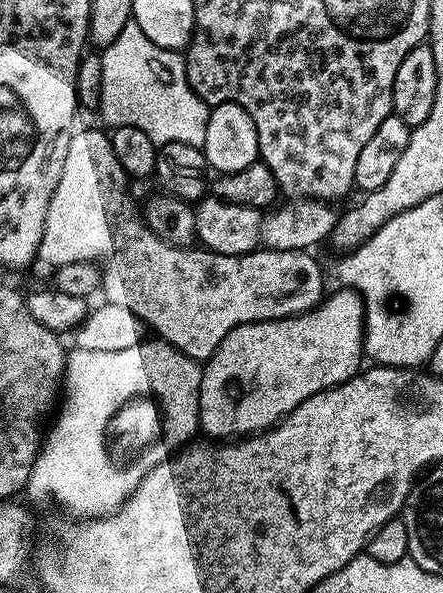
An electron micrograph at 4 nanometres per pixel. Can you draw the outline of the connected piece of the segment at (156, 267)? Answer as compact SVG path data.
M104 128L101 129L81 129L74 132L71 143L67 147L67 159L63 159L63 175L59 175L59 187L55 187L55 195L51 195L51 203L47 207L47 223L45 224L45 234L41 240L41 247L38 253L40 260L46 261L50 267L56 267L63 263L75 263L76 261L95 261L103 263L101 270L101 289L105 293L104 300L110 305L127 307L141 317L141 320L157 328L156 333L160 340L167 341L176 349L180 349L187 356L204 363L209 360L211 354L223 343L223 339L235 327L246 325L252 321L270 321L276 317L294 317L296 313L306 313L309 309L315 309L321 304L325 289L325 277L321 274L321 265L312 256L312 252L304 249L292 249L291 251L279 251L278 249L267 249L258 247L252 253L245 253L242 257L232 257L222 253L211 253L204 247L178 247L168 245L161 241L149 230L145 223L142 210L133 206L133 197L129 194L130 182L127 180L125 168L119 163L119 159L113 150L113 143L110 134Z

